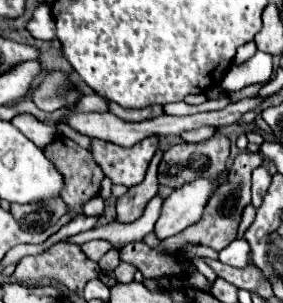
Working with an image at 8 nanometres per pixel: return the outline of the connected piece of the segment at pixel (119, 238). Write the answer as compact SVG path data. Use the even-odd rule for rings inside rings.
M154 196L144 214L129 224L121 224L116 221L106 224L106 226L98 226L94 230L81 232L77 235L69 237L66 241L72 244L82 245L93 239L110 240L110 243L116 248L121 249L130 242L142 241L146 234L150 234L154 230L154 224L160 216L160 206L162 206L162 198Z

